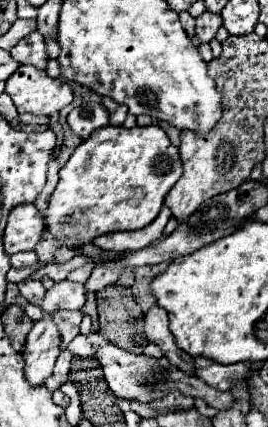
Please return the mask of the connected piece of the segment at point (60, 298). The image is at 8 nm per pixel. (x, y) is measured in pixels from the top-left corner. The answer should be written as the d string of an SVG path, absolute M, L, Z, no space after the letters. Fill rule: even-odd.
M62 280L56 282L44 296L40 308L44 312L54 312L54 310L62 310L62 308L70 308L70 310L80 310L84 304L84 284L76 284L70 280Z

